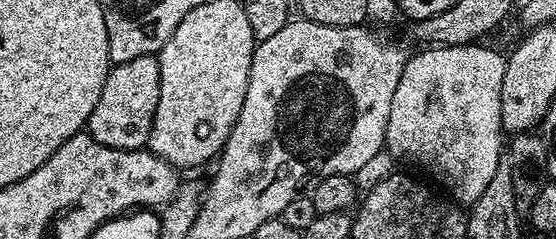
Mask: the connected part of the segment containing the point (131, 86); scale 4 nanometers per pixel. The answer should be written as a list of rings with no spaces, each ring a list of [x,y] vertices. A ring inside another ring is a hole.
[[[154,56],[135,57],[135,61],[110,66],[103,93],[99,93],[99,102],[89,118],[87,134],[111,149],[135,151],[144,148],[149,141],[158,105],[159,65]]]

